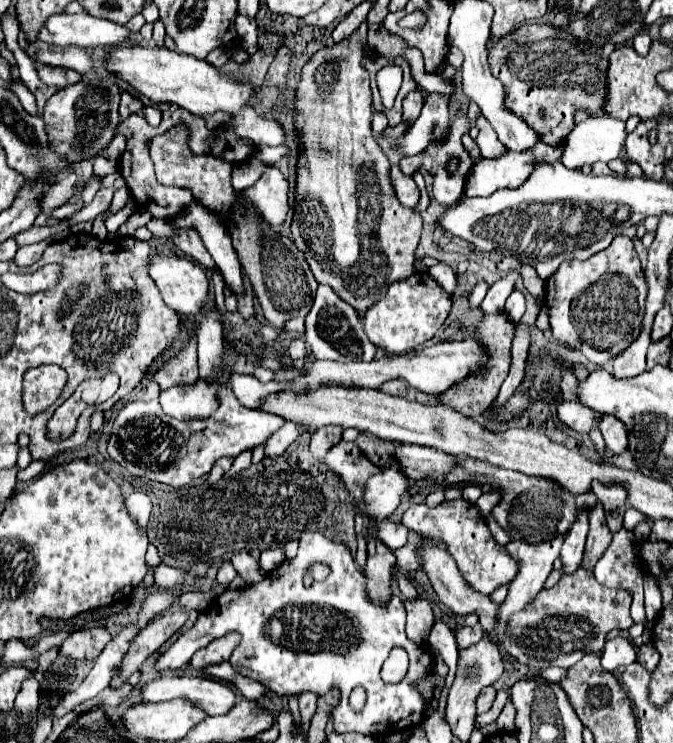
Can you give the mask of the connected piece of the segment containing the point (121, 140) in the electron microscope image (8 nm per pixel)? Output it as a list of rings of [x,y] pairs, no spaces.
[[[116,135],[116,137],[110,141],[110,145],[102,151],[102,155],[108,157],[108,159],[118,159],[118,157],[124,153],[124,145],[126,145],[126,137],[124,137],[124,135]]]

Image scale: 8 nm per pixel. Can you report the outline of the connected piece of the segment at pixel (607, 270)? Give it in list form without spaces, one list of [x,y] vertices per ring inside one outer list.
[[[618,235],[608,249],[586,261],[564,261],[546,281],[546,307],[554,339],[604,365],[622,353],[642,331],[648,283],[630,237]]]

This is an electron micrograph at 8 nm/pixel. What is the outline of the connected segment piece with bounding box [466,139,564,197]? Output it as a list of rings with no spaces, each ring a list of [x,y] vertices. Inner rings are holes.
[[[538,139],[538,143],[532,149],[520,151],[520,153],[518,151],[508,151],[506,155],[502,155],[498,159],[482,159],[468,173],[466,195],[468,197],[478,197],[478,195],[484,197],[484,195],[492,195],[496,189],[502,189],[502,187],[510,187],[510,189],[520,187],[530,177],[530,173],[536,169],[538,161],[560,161],[562,155],[564,155],[562,145],[548,145],[542,139]]]

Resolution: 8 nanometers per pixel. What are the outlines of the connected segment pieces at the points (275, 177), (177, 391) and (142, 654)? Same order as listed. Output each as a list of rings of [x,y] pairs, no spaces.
[[[268,167],[252,187],[244,189],[244,195],[258,209],[258,213],[276,227],[278,223],[286,221],[286,215],[290,211],[288,191],[290,187],[286,177],[278,169]]]
[[[198,381],[192,387],[172,387],[160,391],[158,397],[166,415],[174,419],[190,419],[190,417],[210,417],[216,411],[216,387],[212,383]]]
[[[182,609],[176,611],[168,611],[166,615],[154,619],[152,623],[148,623],[144,629],[140,629],[138,637],[130,643],[128,653],[122,659],[120,669],[114,673],[110,687],[120,687],[128,681],[128,677],[138,671],[138,667],[152,655],[156,653],[184,623],[186,623],[188,615]]]

